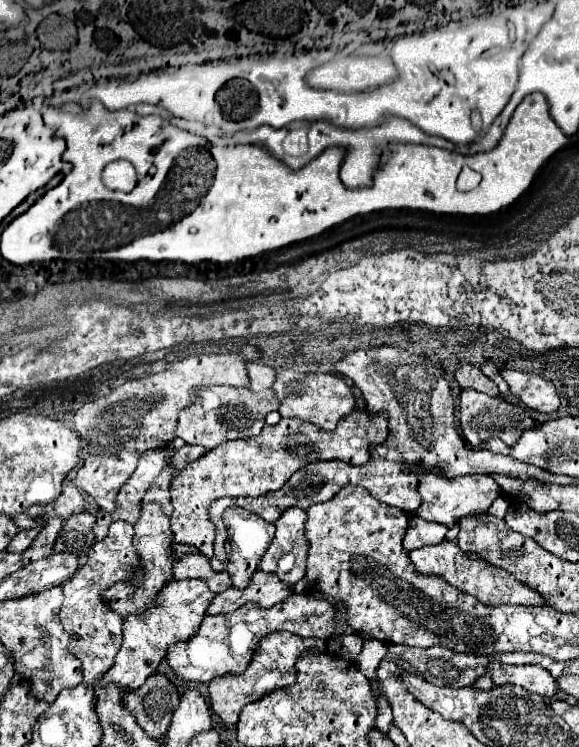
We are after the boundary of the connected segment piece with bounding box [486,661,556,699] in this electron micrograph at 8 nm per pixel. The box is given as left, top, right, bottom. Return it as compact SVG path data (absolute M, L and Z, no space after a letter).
M492 661L486 673L494 685L512 683L548 699L556 697L556 679L540 665L504 665L500 661Z

